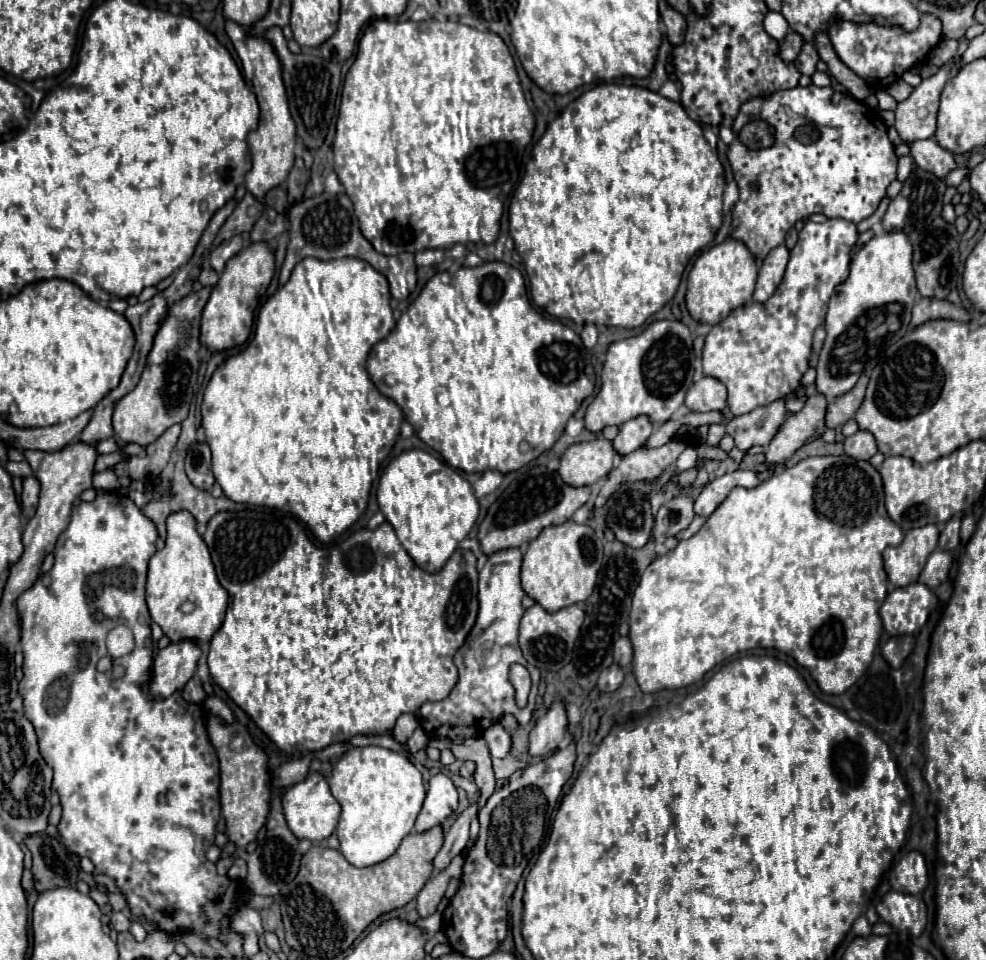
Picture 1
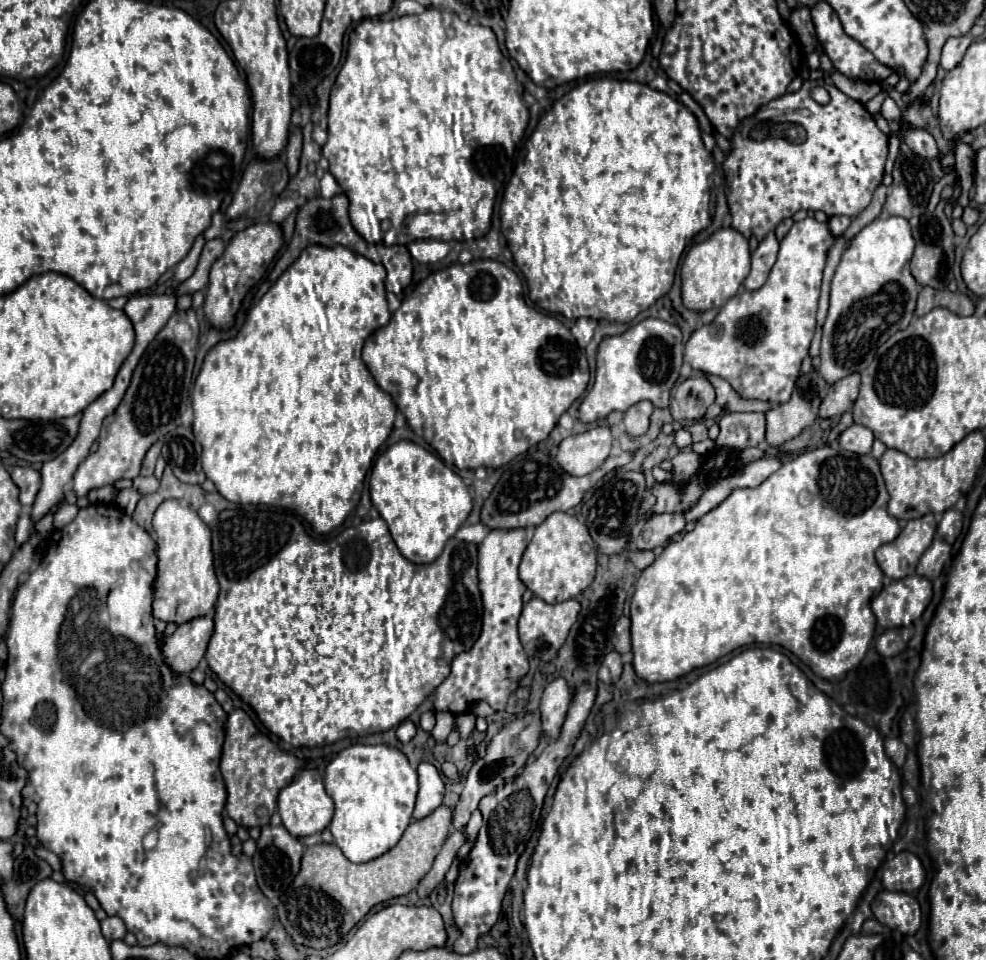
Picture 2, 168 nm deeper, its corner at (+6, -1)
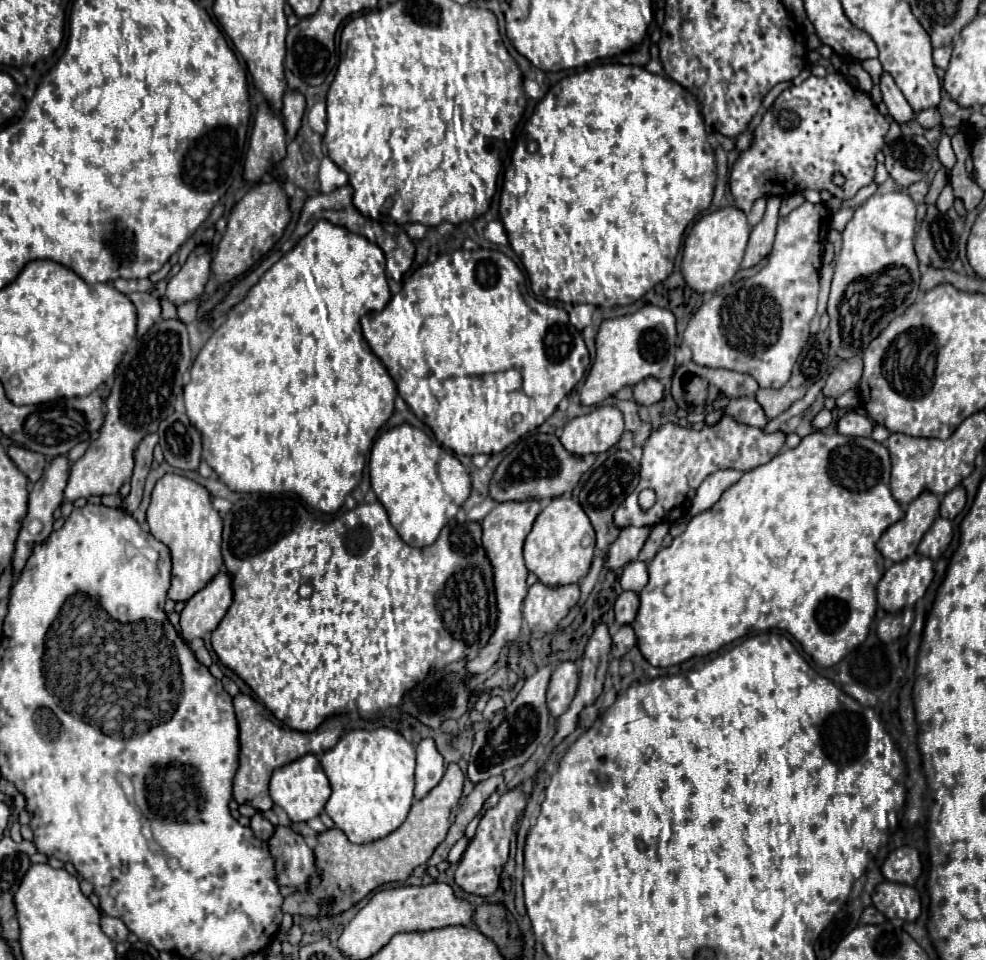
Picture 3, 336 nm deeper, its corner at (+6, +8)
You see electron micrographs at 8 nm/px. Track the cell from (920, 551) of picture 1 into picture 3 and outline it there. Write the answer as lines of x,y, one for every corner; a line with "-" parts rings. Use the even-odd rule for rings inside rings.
921,494
909,504
905,516
889,526
877,542
877,550
891,562
903,562
917,552
923,534
931,528
939,514
939,498
935,494

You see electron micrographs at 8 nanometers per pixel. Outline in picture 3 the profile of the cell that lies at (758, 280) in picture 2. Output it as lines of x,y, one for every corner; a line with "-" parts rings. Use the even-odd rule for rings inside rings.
779,196
767,198
765,216
751,230
747,252
745,252
745,258
741,262
741,268
753,268
755,264
759,264
771,252
773,240
775,240
775,230
777,230
777,220
779,220
779,204
781,204

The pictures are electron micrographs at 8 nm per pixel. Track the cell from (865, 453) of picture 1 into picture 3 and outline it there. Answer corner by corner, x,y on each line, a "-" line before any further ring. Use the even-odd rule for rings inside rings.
847,412
839,422
837,422
837,428
841,434
845,436
863,436
863,438
869,438
871,432
873,432
873,422
859,414
859,412

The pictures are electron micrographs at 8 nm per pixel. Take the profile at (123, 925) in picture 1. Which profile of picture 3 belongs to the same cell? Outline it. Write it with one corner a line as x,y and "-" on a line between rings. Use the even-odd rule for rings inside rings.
101,916
101,928
113,940
113,944
119,944
119,942
125,942
127,940
129,930
127,930
127,926
119,918

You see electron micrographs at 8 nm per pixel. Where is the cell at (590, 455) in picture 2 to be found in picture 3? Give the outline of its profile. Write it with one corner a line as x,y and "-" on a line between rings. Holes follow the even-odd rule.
601,406
591,414
573,418
565,424
561,444
567,452
585,456
609,450
623,434
623,416
613,406

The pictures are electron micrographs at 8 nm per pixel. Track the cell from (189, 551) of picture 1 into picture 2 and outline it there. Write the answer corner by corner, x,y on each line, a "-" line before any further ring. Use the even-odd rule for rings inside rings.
167,499
159,505
153,517
153,529
157,533
157,583
155,583
155,601
153,613
157,619
167,623
175,621
177,625
187,623
195,617
213,613
215,601
219,595
219,583
213,569
213,551
211,551
211,529
203,523
197,511
191,511
179,499

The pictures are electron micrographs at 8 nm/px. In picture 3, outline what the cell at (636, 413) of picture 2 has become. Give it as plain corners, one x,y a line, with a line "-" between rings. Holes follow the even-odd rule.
645,378
643,382
639,382
639,386
633,388
633,400
639,406
651,406
659,402
661,396
663,396
663,384
655,378

